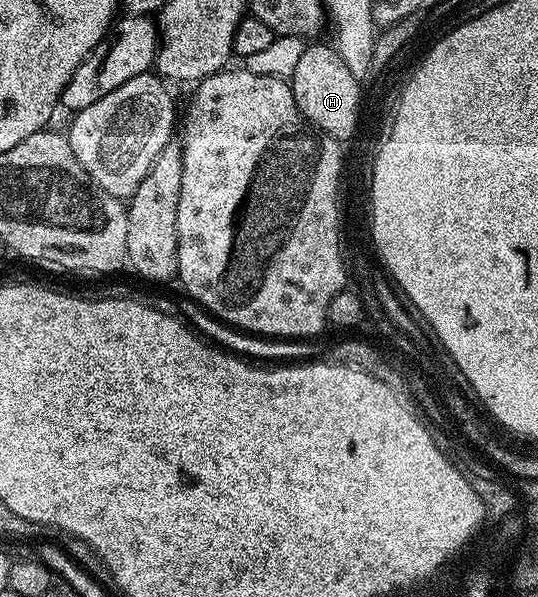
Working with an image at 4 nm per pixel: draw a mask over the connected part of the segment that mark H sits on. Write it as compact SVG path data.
M306 45L289 81L293 100L297 100L297 108L319 133L327 134L336 140L351 138L357 134L361 126L361 118L359 120L359 101L363 98L362 92L359 91L361 82L353 76L353 72L349 72L345 60L341 60L334 45Z

